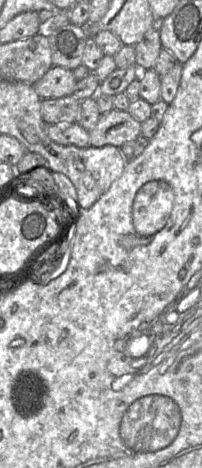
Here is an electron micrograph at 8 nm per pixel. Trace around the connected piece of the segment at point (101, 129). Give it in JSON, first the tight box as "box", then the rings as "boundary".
{"box":[88,109,141,147],"boundary":[[[112,109],[102,113],[96,126],[88,131],[90,146],[103,147],[113,145],[121,147],[135,141],[141,134],[141,123],[128,111]]]}

